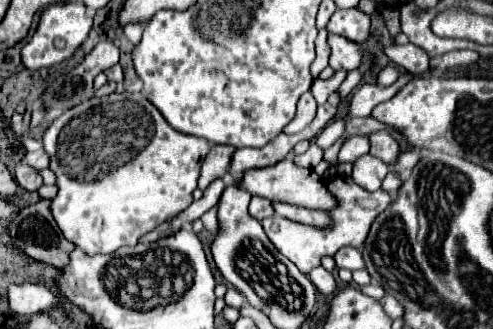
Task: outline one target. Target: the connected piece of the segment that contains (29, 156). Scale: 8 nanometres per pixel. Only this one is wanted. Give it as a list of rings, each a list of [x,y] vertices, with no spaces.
[[[36,150],[36,152],[26,152],[24,154],[24,162],[28,166],[34,166],[36,170],[42,170],[48,166],[48,156],[44,150]]]

